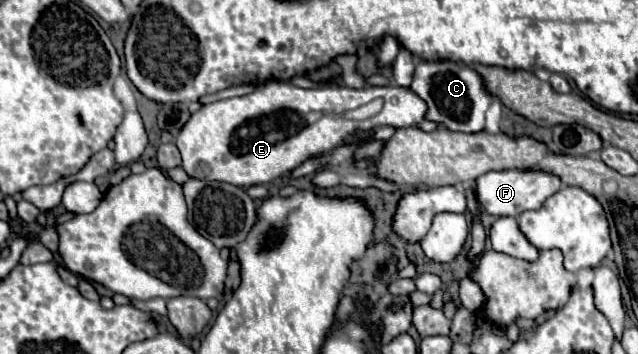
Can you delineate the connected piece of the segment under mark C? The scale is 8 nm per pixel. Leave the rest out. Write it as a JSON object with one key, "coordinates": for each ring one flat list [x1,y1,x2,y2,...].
{"coordinates":[[418,61,412,91,428,103,426,119,464,133,478,133,484,129,484,113,494,99,488,91,484,91,480,75,476,75,472,67,456,61]]}

